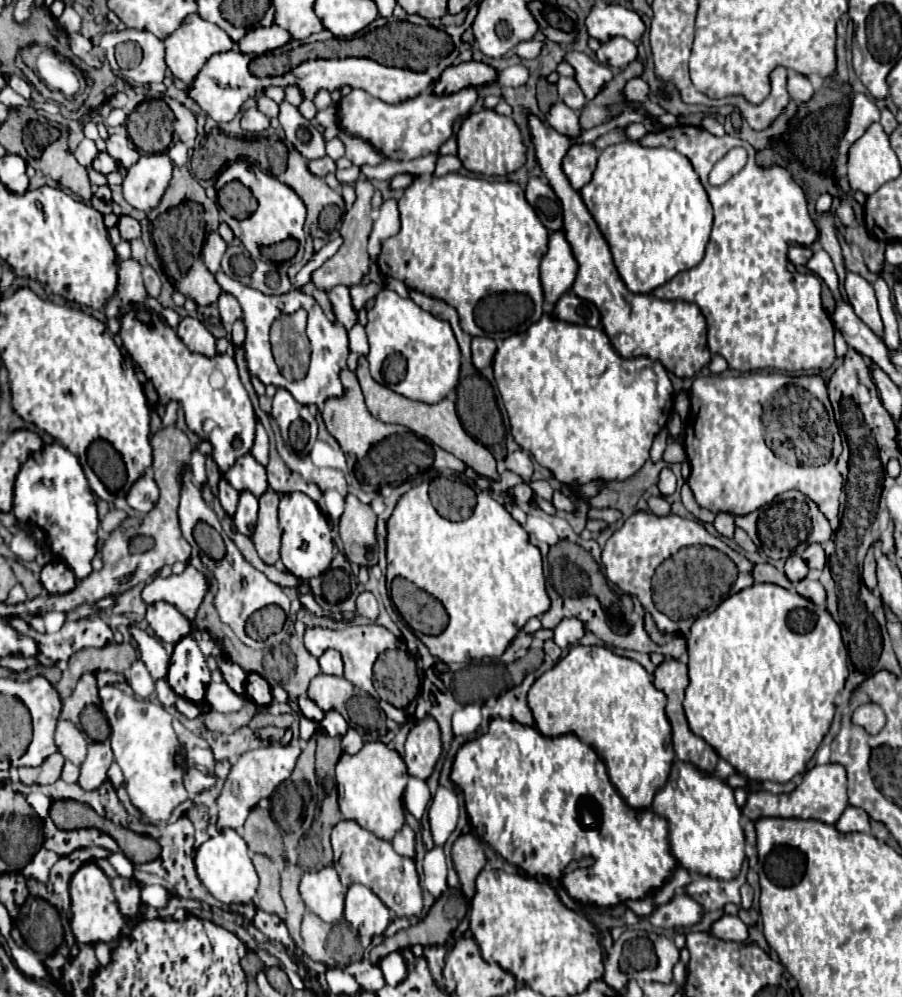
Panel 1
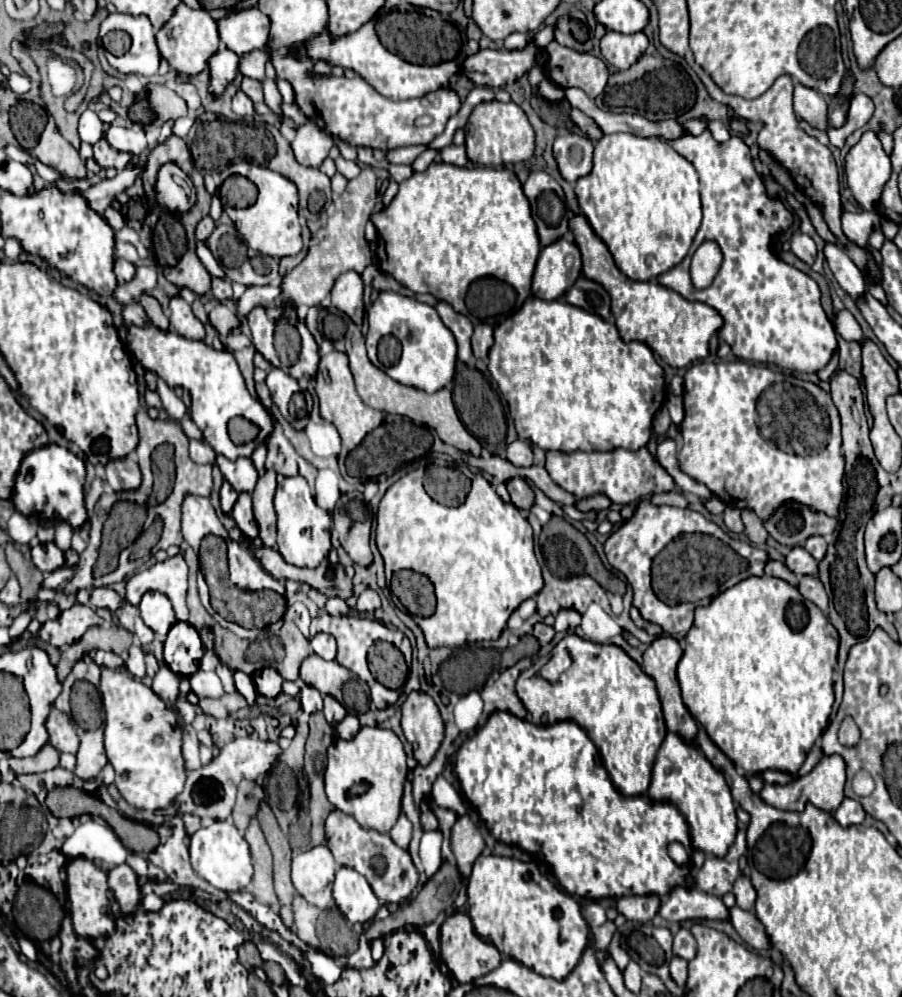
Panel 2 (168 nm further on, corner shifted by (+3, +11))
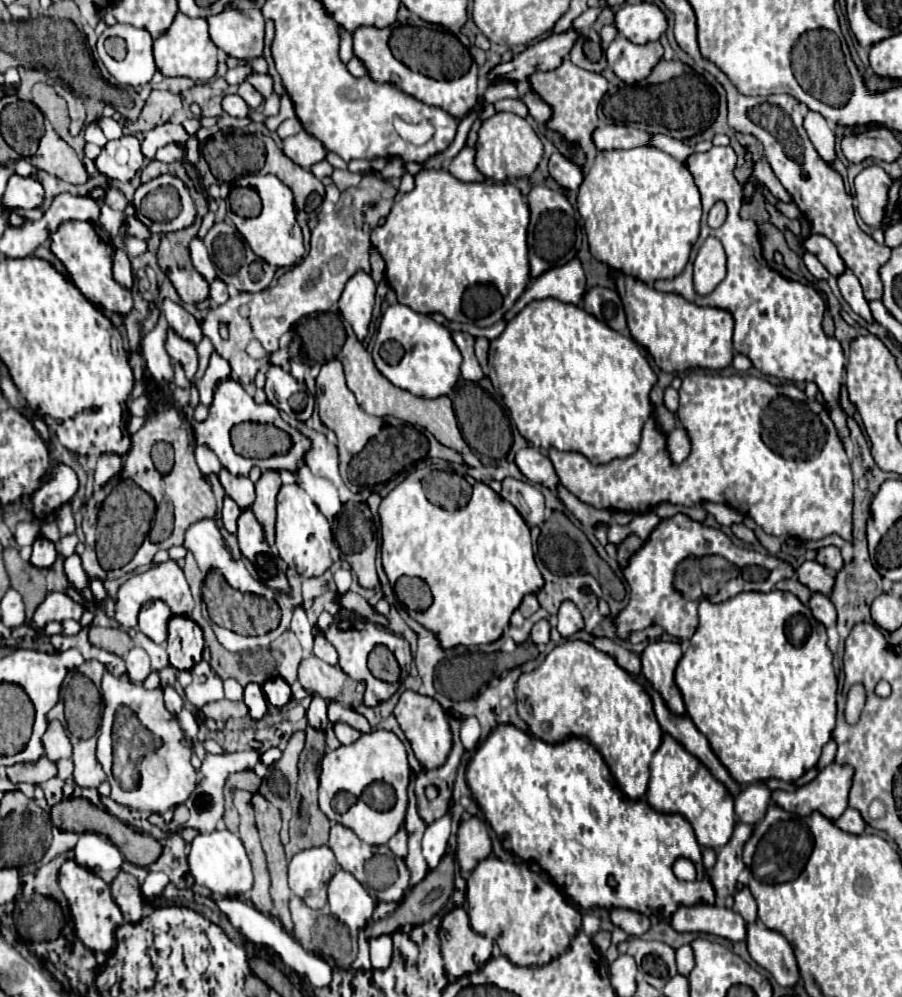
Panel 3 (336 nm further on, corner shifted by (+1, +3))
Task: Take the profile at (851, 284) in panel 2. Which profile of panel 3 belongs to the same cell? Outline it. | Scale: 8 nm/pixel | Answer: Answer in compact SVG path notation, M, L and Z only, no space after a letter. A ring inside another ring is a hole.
M811 234L809 238L803 240L803 248L807 252L815 254L817 260L829 270L831 276L839 276L845 270L845 262L843 262L843 258L839 256L835 244L829 238L825 238L821 234L819 236L817 234Z

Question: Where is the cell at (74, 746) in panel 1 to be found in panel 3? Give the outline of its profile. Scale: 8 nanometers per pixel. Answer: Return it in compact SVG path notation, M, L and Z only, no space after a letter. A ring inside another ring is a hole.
M59 720L49 722L47 732L43 734L43 748L45 748L45 756L53 762L61 760L61 758L71 758L71 742L67 736L65 726Z

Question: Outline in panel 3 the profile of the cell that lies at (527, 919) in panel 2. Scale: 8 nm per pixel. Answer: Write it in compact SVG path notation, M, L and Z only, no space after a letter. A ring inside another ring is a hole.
M499 858L481 860L467 878L467 914L473 930L489 936L513 964L519 966L545 966L569 948L575 932L581 928L581 914L571 906L555 884L540 874L531 872L526 864L503 862Z

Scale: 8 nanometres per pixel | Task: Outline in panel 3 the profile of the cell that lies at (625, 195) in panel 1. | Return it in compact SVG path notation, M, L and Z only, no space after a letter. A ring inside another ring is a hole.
M641 146L633 150L601 150L587 172L579 196L577 210L585 220L585 232L593 258L633 276L649 286L659 278L675 278L689 262L691 248L699 238L701 200L687 166L655 146Z

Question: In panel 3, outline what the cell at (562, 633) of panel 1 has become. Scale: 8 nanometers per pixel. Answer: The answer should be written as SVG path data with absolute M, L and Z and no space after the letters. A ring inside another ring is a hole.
M563 602L557 612L557 630L563 638L569 638L583 630L583 616L573 602Z

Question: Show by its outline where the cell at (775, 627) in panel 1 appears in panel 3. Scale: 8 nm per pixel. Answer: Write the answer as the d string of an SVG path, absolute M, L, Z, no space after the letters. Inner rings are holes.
M773 590L769 594L741 592L741 594L737 594L737 596L733 596L733 598L725 600L725 602L719 602L719 604L703 600L699 604L699 628L693 634L687 652L683 654L683 658L677 664L675 684L679 686L679 690L683 694L685 710L689 714L689 718L693 720L697 730L701 734L705 734L705 738L711 744L711 750L717 754L721 764L729 770L731 778L739 786L753 784L753 782L765 782L769 778L779 778L779 780L785 780L785 782L799 780L807 770L811 770L817 764L817 760L821 756L821 750L829 742L831 732L833 732L836 725L838 680L833 666L833 654L827 648L825 626L821 626L821 622L817 622L813 618L809 606L801 604L799 598L789 594L789 592L781 592L781 590Z

